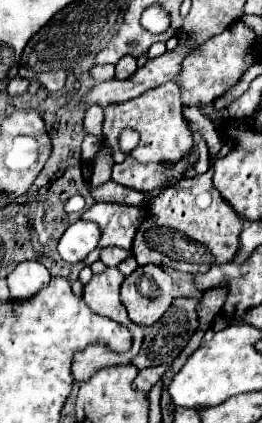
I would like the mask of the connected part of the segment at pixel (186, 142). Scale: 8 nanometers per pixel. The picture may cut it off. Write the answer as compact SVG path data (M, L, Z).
M174 80L166 82L164 86L146 90L142 96L132 98L128 102L120 102L114 106L104 108L104 124L102 124L102 136L104 144L110 146L112 158L116 164L124 162L126 156L122 156L122 150L118 148L118 134L124 128L134 128L140 134L140 144L132 150L132 158L138 162L162 162L162 164L178 164L182 158L186 158L196 142L194 142L194 130L190 122L182 114L182 102L180 102L180 88Z

